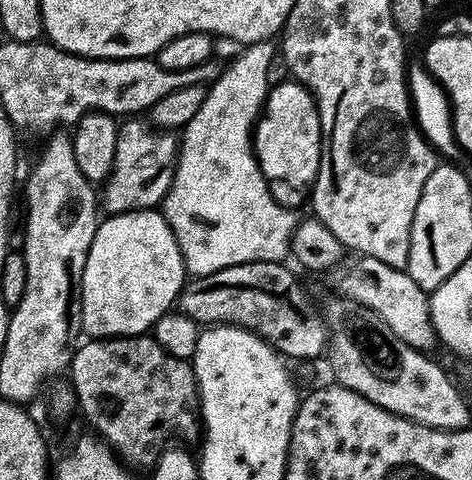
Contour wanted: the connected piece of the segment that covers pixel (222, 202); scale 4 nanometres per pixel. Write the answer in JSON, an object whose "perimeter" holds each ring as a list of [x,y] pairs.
{"perimeter":[[[272,41],[255,42],[244,47],[245,50],[230,66],[226,65],[221,71],[221,75],[206,89],[205,99],[199,112],[195,112],[195,116],[191,116],[191,120],[183,127],[179,134],[179,153],[177,156],[177,167],[173,173],[173,183],[167,192],[167,196],[160,204],[160,211],[165,215],[167,224],[171,228],[171,232],[175,232],[175,240],[181,249],[181,255],[185,261],[185,269],[193,278],[202,278],[208,274],[219,272],[223,268],[231,268],[239,264],[247,264],[248,262],[285,262],[290,257],[291,251],[289,245],[293,239],[293,232],[299,221],[299,214],[296,209],[281,206],[275,200],[275,196],[271,196],[267,180],[263,176],[261,166],[257,162],[257,156],[253,148],[253,136],[255,133],[255,123],[264,107],[265,99],[268,98],[271,89],[271,81],[269,82],[269,69],[273,66],[273,58],[275,62],[275,46]]]}

